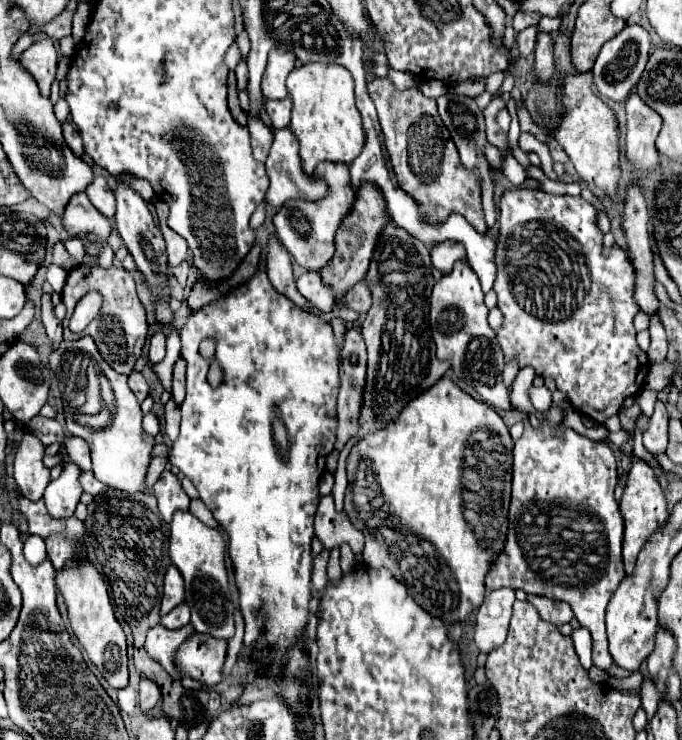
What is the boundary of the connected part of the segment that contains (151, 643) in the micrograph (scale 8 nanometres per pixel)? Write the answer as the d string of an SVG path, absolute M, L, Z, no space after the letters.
M156 624L154 628L148 630L148 636L146 636L146 652L150 654L152 660L156 660L170 676L174 678L180 678L180 674L176 672L172 660L174 660L174 652L176 648L194 632L192 626L186 626L186 628L178 628L178 630L168 630L166 626L162 624Z

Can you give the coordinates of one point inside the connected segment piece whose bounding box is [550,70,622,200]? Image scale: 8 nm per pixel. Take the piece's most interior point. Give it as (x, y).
(589, 133)

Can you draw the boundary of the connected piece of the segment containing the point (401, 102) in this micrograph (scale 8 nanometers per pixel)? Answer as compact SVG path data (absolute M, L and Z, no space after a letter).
M386 78L370 80L368 94L376 104L386 148L392 158L400 188L422 206L422 212L430 222L440 222L448 214L458 212L478 232L486 232L480 182L460 164L452 136L438 116L436 100L426 98L418 88L396 90Z

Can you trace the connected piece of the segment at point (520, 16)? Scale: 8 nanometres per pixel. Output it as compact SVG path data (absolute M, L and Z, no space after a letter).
M518 10L512 24L514 24L514 30L520 32L520 30L524 30L524 28L528 28L528 26L536 26L540 18L542 18L542 16L538 16L536 12L522 12L522 10Z

